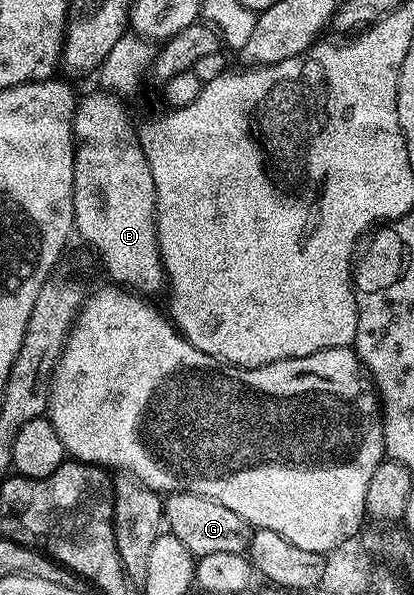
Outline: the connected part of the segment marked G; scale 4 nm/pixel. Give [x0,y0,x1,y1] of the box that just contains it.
[164,494,253,558]

